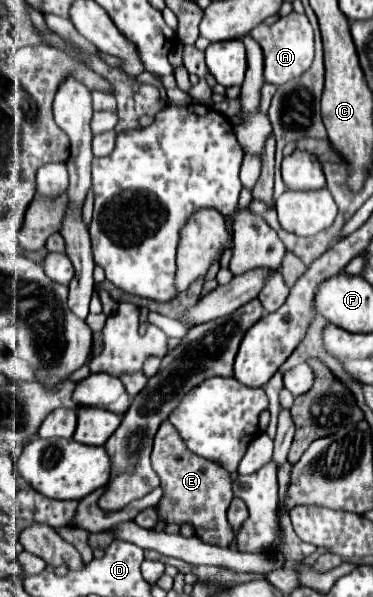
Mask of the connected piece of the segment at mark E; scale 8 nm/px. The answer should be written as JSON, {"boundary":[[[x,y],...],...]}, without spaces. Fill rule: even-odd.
{"boundary":[[[168,420],[160,424],[160,430],[154,438],[152,468],[160,476],[160,486],[164,490],[162,500],[156,508],[158,520],[178,526],[192,524],[194,536],[200,536],[202,542],[214,546],[230,546],[230,542],[234,540],[234,530],[226,520],[226,510],[234,498],[230,474],[216,462],[190,452],[184,440],[178,436],[178,430]]]}

